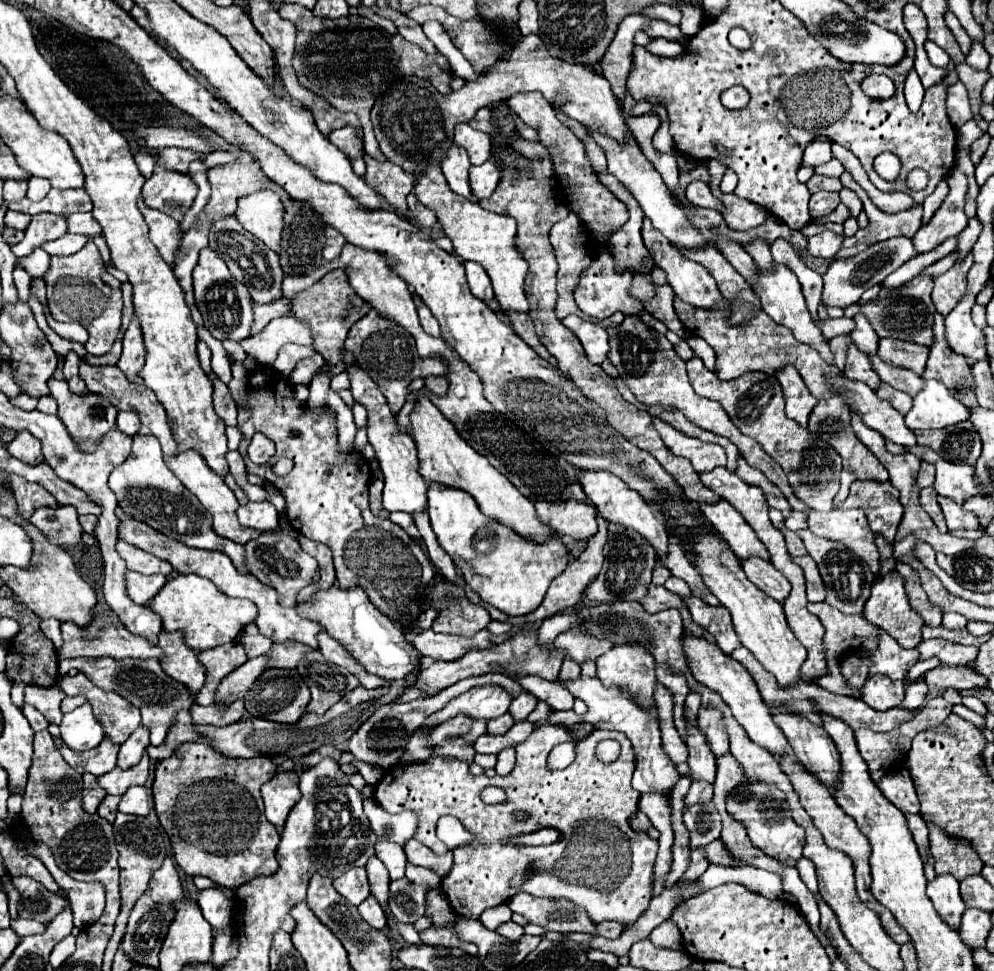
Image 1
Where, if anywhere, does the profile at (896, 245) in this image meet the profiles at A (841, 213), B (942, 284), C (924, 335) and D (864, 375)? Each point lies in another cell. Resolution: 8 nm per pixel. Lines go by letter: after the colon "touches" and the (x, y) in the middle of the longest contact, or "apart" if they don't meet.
A: apart
B: apart
C: touches (850, 305)
D: apart

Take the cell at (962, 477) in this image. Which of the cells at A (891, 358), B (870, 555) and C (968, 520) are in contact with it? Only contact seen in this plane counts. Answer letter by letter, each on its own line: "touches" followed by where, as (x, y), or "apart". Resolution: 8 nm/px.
A: apart
B: apart
C: touches (949, 499)

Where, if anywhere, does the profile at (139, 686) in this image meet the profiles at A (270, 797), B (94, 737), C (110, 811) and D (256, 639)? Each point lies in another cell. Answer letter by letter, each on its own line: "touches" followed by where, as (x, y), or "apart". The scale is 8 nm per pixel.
A: apart
B: apart
C: apart
D: apart

